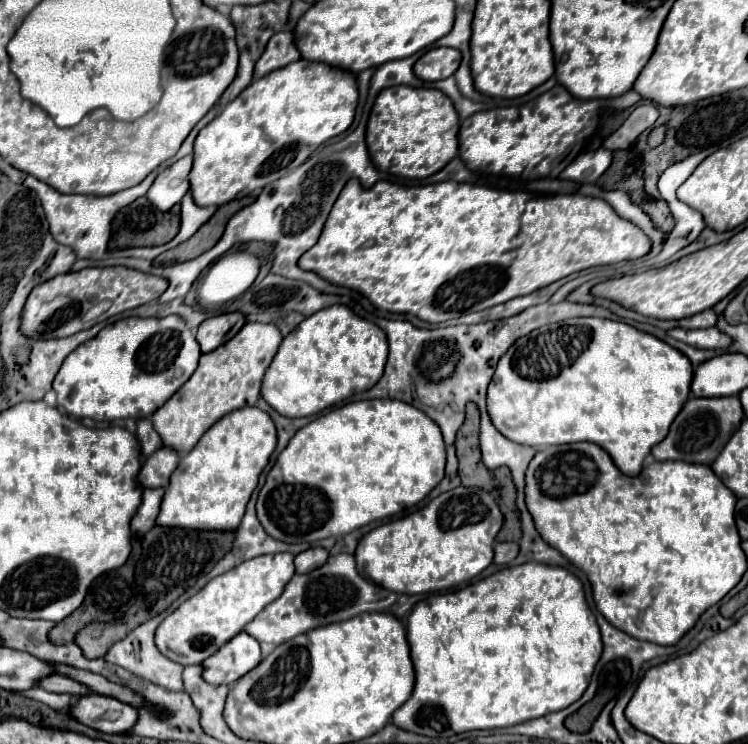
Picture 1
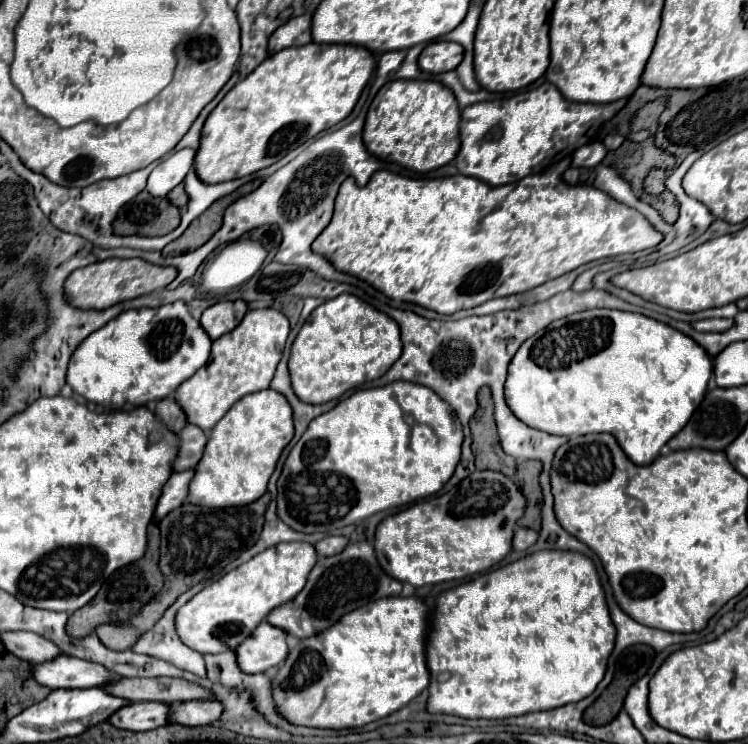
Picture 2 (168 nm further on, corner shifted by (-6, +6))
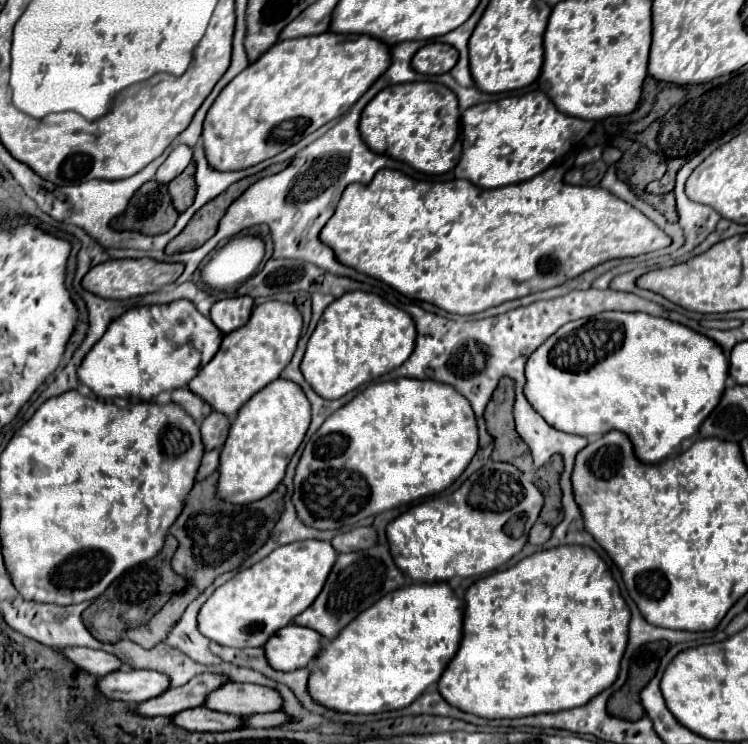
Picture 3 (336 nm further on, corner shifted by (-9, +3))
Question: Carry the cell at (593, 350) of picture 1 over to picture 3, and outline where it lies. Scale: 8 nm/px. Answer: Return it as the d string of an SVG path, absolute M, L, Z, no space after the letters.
M600 312L598 316L564 324L532 352L526 364L524 394L550 426L578 436L620 430L630 436L636 456L652 464L676 454L682 440L692 438L700 430L700 424L720 402L726 378L728 360L708 336L644 312Z

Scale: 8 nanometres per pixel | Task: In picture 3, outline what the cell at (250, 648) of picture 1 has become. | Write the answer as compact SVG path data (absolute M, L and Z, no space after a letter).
M288 624L268 640L266 658L272 668L290 672L308 666L322 650L322 634L312 628Z

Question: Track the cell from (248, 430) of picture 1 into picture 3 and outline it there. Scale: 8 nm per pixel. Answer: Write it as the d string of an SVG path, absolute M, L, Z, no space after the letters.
M278 378L268 384L268 388L256 392L256 396L240 408L236 420L232 422L228 440L222 446L218 496L234 504L250 504L272 494L282 482L288 458L296 454L310 422L310 402L296 382Z

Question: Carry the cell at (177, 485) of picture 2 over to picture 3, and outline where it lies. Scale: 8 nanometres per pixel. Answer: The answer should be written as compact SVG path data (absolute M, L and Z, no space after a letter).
M214 448L212 452L206 452L196 480L200 482L200 480L202 480L202 478L206 478L208 474L212 474L212 472L218 468L218 464L220 464L220 448Z

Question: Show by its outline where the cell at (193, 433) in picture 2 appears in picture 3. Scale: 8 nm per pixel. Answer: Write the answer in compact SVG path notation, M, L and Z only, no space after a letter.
M212 412L204 422L202 422L202 440L206 450L212 450L216 446L222 446L224 440L228 438L232 420L228 416L222 416L222 412Z

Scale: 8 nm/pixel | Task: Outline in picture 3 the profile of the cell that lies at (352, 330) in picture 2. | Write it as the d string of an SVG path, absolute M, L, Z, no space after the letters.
M362 290L346 292L324 310L314 334L310 336L300 368L320 396L336 400L398 368L412 354L414 342L416 326L408 312L392 306L378 294Z

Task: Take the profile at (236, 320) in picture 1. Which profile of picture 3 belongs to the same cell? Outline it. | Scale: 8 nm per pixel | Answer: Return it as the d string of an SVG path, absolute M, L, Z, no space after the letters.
M250 296L224 298L212 306L210 318L224 334L228 334L228 332L240 328L244 322L248 322L248 318L252 314L252 306L254 306L254 300Z

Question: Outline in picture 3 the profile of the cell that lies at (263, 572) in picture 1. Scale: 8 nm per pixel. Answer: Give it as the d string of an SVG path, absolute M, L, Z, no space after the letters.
M302 540L276 548L258 564L238 572L224 586L216 588L198 614L200 632L232 648L264 646L272 634L288 626L316 600L328 572L332 572L336 556L332 544L322 540Z

